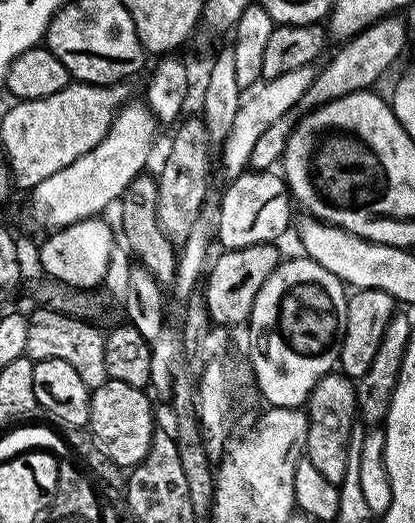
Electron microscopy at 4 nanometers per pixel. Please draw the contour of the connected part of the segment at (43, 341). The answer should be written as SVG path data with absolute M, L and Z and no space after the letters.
M39 306L35 313L27 316L28 344L26 355L32 360L48 360L61 358L61 362L69 362L73 370L85 382L89 389L100 388L109 378L105 370L105 342L104 333L98 332L94 323L78 320L75 316L67 316L63 312L54 312L52 308Z

